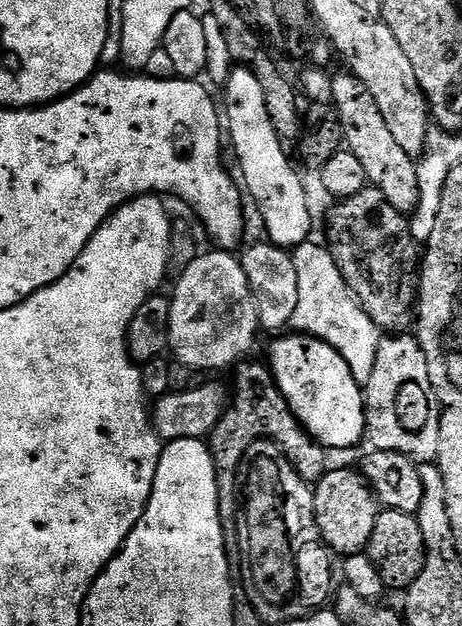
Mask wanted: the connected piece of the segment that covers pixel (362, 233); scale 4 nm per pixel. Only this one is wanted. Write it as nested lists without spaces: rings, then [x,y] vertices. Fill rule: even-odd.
[[[365,188],[350,198],[341,199],[328,215],[329,224],[329,252],[347,287],[361,306],[361,311],[366,313],[382,332],[409,331],[420,289],[420,243],[415,240],[414,233],[410,231],[407,215],[392,208],[392,204],[384,200],[384,192]]]

